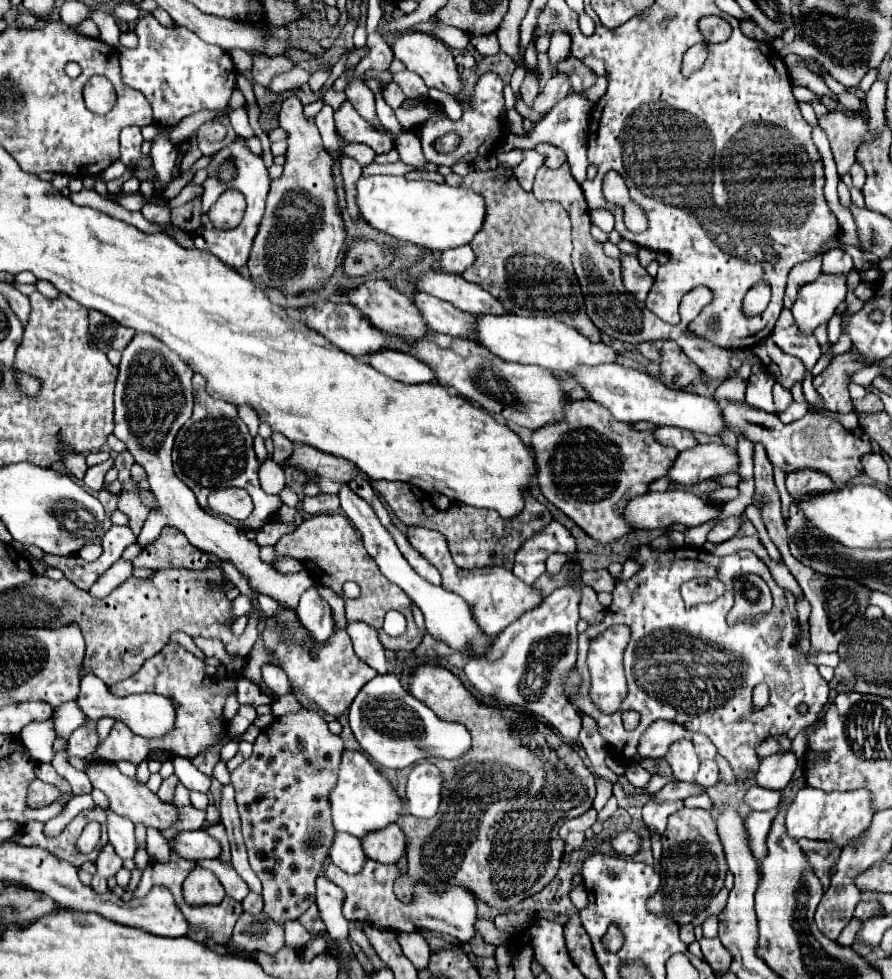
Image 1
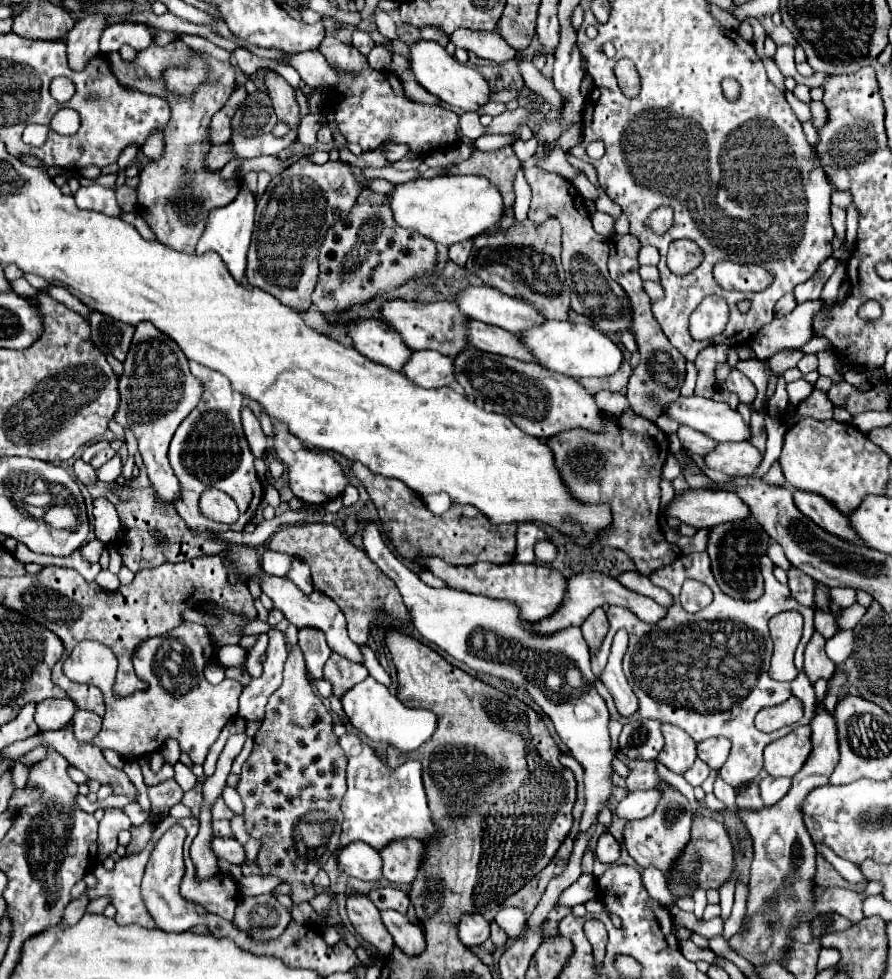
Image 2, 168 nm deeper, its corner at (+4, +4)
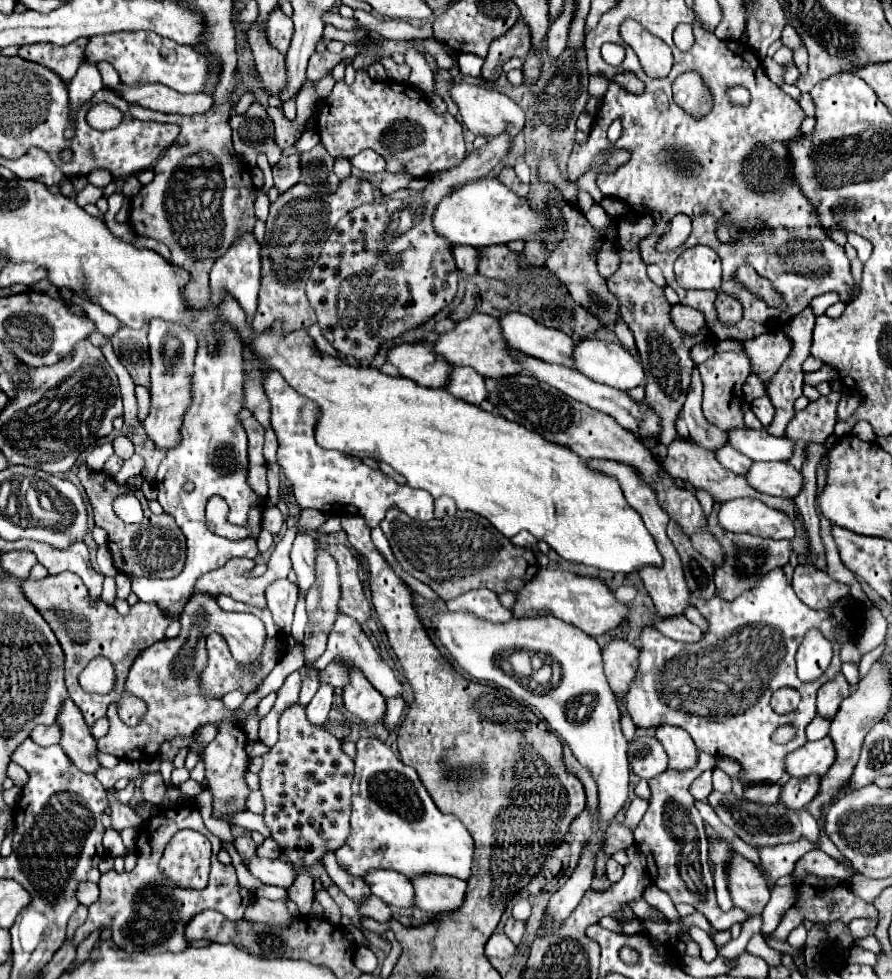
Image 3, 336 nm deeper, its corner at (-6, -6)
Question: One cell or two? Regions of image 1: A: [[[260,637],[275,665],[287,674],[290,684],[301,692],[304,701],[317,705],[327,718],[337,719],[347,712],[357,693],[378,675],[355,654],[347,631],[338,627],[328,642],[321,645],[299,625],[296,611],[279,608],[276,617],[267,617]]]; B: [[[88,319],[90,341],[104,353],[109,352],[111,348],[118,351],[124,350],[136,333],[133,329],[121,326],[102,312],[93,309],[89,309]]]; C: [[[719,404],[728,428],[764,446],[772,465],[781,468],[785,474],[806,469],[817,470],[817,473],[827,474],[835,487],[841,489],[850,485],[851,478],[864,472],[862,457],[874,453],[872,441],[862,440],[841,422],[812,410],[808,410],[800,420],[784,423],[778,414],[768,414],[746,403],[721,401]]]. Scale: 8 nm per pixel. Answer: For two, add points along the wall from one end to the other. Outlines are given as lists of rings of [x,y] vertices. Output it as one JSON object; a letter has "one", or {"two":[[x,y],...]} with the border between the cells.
{"A":"one","B":"one","C":"one"}

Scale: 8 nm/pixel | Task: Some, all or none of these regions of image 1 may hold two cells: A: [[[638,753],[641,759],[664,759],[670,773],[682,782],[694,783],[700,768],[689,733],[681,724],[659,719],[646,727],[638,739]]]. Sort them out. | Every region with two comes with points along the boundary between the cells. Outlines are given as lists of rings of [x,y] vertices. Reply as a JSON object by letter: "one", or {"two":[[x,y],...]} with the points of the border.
{"A":{"two":[[688,736],[677,739],[668,748],[664,758]]}}

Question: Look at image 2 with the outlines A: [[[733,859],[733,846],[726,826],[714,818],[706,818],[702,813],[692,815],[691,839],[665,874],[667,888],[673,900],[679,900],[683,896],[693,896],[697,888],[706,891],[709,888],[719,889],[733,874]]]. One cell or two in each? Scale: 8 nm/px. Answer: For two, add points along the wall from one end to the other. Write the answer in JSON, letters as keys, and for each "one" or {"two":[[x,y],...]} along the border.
{"A":"one"}

